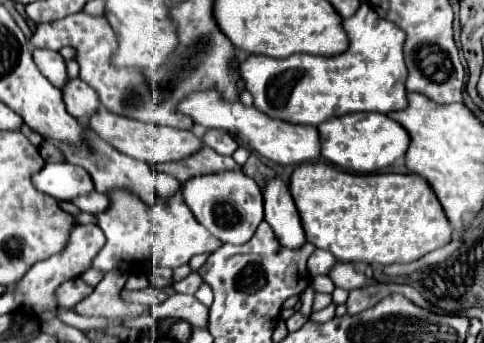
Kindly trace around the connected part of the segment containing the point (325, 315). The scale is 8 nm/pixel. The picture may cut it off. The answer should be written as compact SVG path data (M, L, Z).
M331 303L324 310L313 312L310 318L313 321L325 323L335 317L335 310L336 310L336 305L334 303Z

